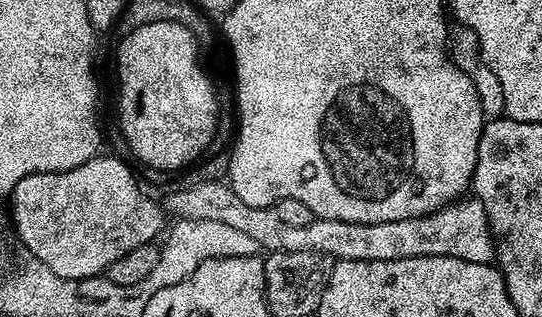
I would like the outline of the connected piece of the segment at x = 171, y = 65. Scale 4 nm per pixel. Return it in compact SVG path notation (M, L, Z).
M151 21L151 25L139 25L124 33L117 47L117 79L121 82L117 111L121 114L121 131L130 149L147 166L157 171L177 171L206 154L216 134L218 92L213 92L213 83L197 60L197 40L183 25L175 21Z

